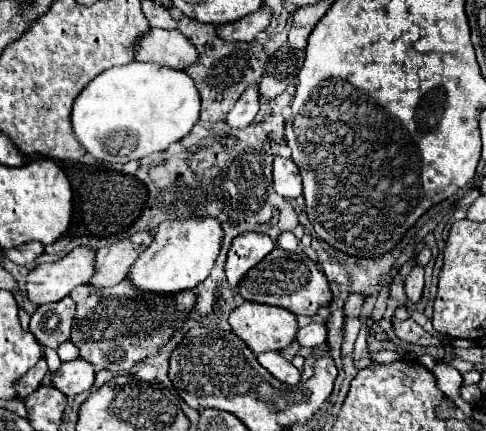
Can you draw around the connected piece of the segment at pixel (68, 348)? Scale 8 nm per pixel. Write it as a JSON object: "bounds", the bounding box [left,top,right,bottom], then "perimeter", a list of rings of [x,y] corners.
{"bounds":[57,340,79,362],"perimeter":[[[67,340],[67,342],[63,342],[63,344],[57,348],[57,354],[59,354],[59,358],[65,362],[65,360],[75,360],[75,358],[79,356],[79,350],[75,350],[73,342]]]}

